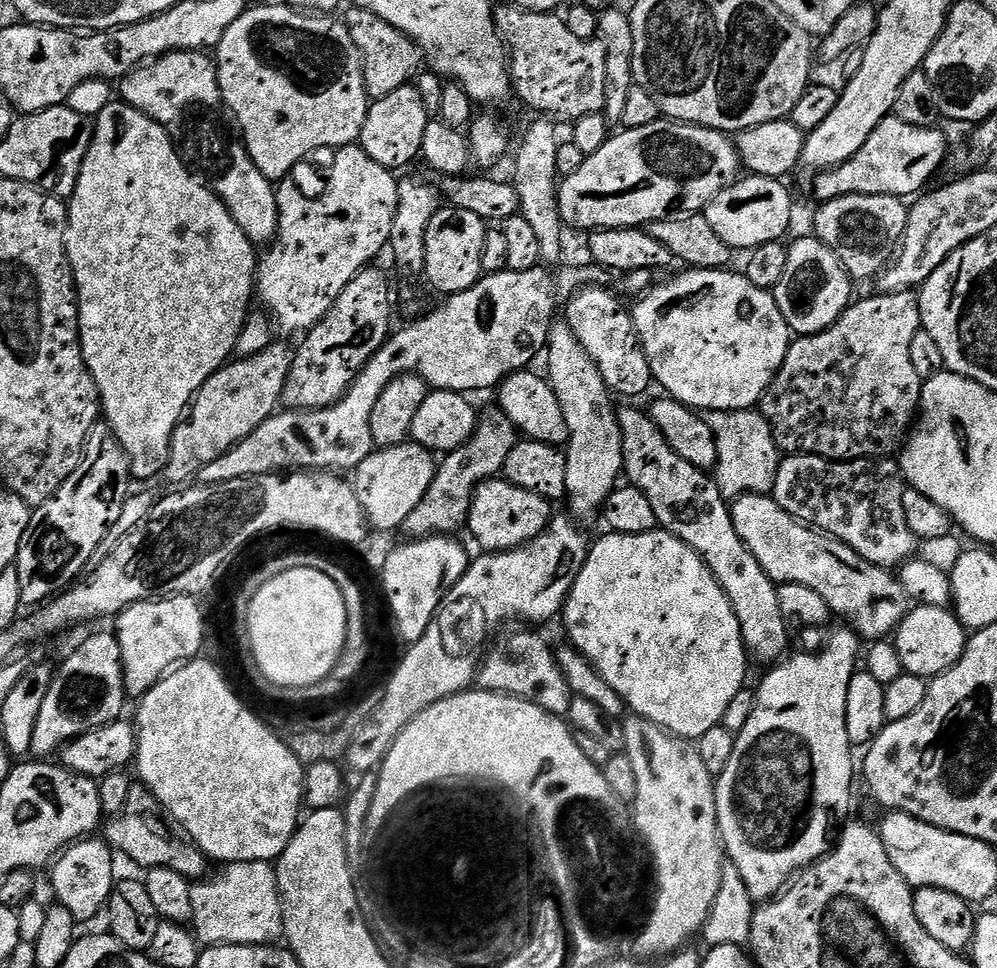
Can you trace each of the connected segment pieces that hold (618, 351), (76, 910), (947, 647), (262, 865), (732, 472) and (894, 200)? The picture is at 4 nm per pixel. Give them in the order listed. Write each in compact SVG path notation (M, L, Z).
M604 286L580 289L571 300L567 301L568 316L566 316L566 322L571 326L572 332L575 333L578 340L582 342L582 346L590 354L590 358L594 358L598 370L613 393L617 397L640 396L654 384L650 362L640 344L640 336L636 333L636 324L632 321L629 305L624 305L614 293L607 292L606 289L607 287Z
M85 838L68 845L51 865L52 888L56 891L55 899L70 914L74 914L77 922L92 920L103 913L112 897L114 875L112 876L112 856L114 852L103 839Z
M929 604L913 607L894 633L894 643L898 658L902 658L904 671L931 678L950 670L962 658L968 646L969 629L964 627L955 611Z
M259 860L226 864L219 870L217 876L197 879L190 890L190 924L201 945L271 945L279 941L284 934L284 907L280 904L275 867L269 861Z
M759 410L708 412L706 419L710 430L714 430L716 439L714 479L724 499L731 502L753 489L761 494L767 493L770 482L776 476L782 453L776 447L776 439L771 435L772 431L764 413Z
M854 193L819 205L814 234L830 246L853 281L879 277L892 263L904 239L909 205L899 196Z

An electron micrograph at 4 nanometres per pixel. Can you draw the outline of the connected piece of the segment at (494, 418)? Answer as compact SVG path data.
M492 406L489 412L481 411L469 440L460 448L449 451L443 457L444 461L439 461L434 482L430 490L426 490L426 498L422 498L422 502L414 506L410 518L404 520L403 533L410 538L459 533L459 528L463 529L468 523L472 496L477 486L503 473L506 457L517 442L518 433L505 412L496 406Z

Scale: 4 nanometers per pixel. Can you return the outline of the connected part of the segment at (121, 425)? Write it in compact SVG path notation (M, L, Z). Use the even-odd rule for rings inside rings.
M123 102L108 104L106 110L102 110L102 114L94 118L90 150L82 162L74 194L67 201L68 229L64 245L76 279L76 301L80 303L80 349L84 355L84 365L90 370L100 391L103 419L118 438L120 445L124 447L128 464L137 481L152 480L156 475L159 477L163 473L168 464L172 435L180 421L184 419L192 403L192 397L204 385L206 378L210 378L233 359L238 334L242 334L244 323L247 322L248 313L254 304L258 271L257 249L250 242L250 238L242 234L242 226L234 222L230 210L226 210L226 206L215 191L209 185L207 188L199 180L201 177L194 174L193 169L178 151L177 141L176 144L172 141L172 135L169 129L154 122L154 118L142 114L142 110L134 110L134 106Z

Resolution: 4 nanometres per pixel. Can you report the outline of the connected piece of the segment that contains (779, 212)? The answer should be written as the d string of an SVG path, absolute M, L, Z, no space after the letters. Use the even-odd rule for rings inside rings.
M745 175L715 196L703 215L718 238L734 250L751 250L766 242L784 240L792 224L792 196L783 179L774 176Z

